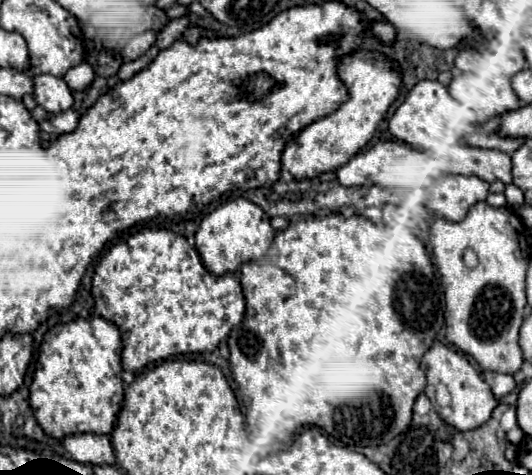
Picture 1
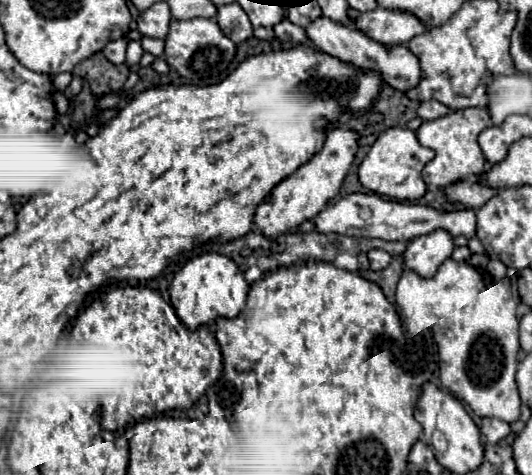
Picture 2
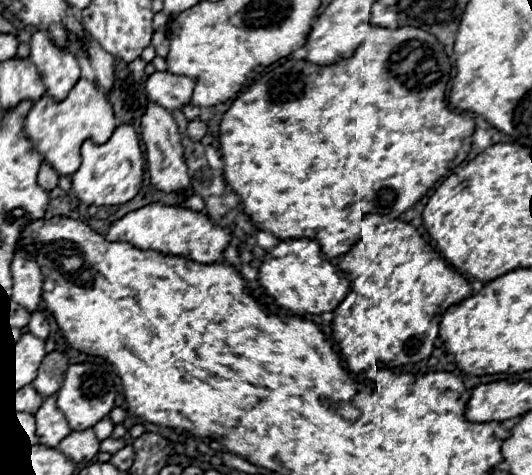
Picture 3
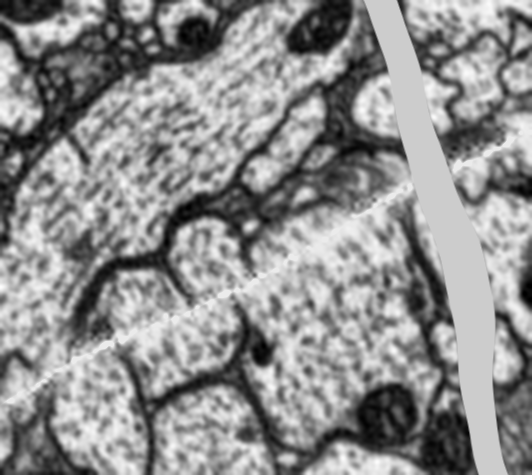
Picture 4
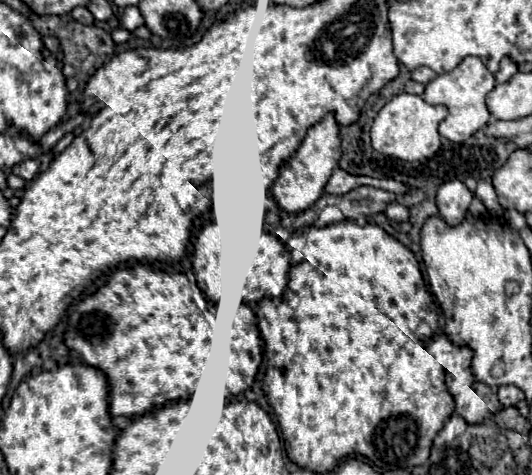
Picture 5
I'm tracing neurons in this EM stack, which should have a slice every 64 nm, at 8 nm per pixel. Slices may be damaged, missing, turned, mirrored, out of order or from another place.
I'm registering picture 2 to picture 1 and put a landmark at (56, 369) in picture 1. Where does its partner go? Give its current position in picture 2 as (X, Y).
(35, 430)

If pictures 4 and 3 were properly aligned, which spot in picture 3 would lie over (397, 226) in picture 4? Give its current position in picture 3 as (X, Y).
(227, 116)

